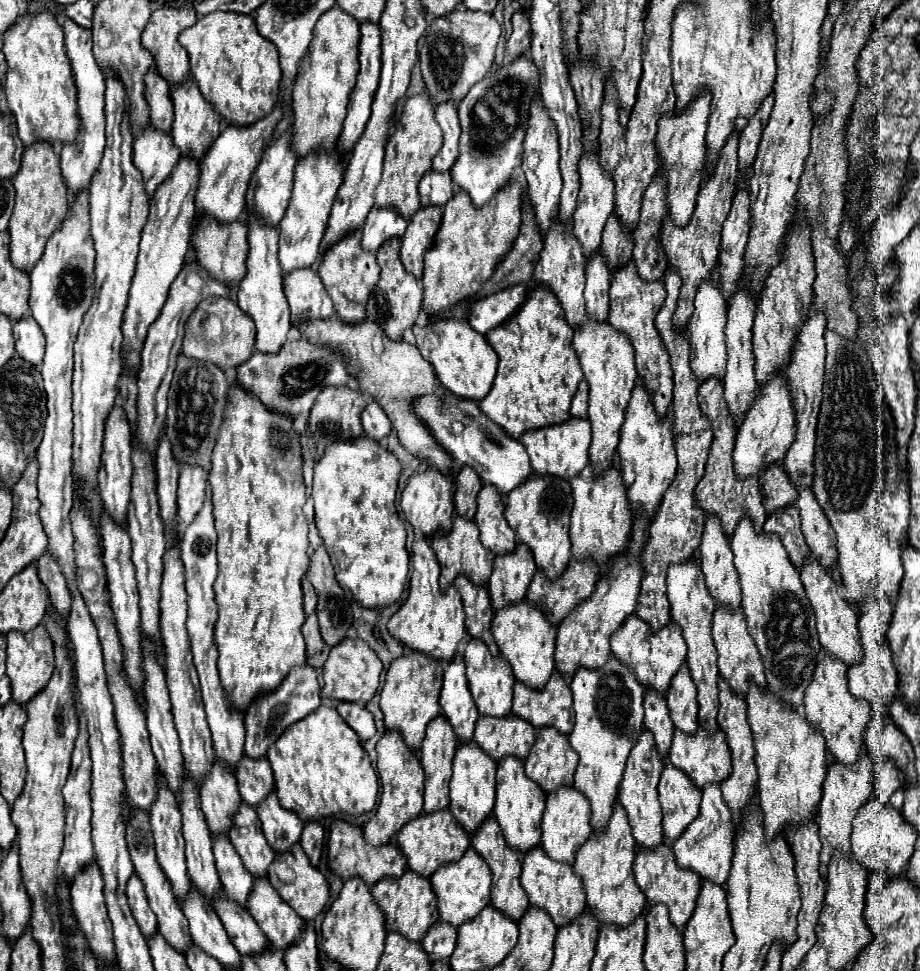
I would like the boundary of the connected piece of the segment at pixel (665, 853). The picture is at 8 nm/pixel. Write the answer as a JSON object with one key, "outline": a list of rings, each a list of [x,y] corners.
{"outline":[[[662,842],[660,848],[638,848],[636,860],[634,860],[634,874],[636,874],[636,882],[642,888],[642,892],[646,894],[646,900],[650,904],[666,904],[670,910],[670,920],[672,924],[682,930],[684,924],[688,922],[688,918],[694,912],[696,906],[696,898],[700,892],[700,882],[702,878],[696,876],[696,872],[688,870],[688,868],[680,868],[676,862],[676,856],[672,852],[672,846],[668,842]]]}

